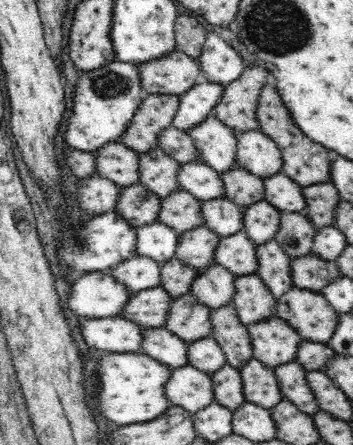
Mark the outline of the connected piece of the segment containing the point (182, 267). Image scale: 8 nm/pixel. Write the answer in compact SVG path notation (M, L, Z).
M176 257L167 259L159 264L160 285L165 288L171 297L179 297L179 295L187 295L190 293L191 283L195 281L198 270L190 265L183 264Z

